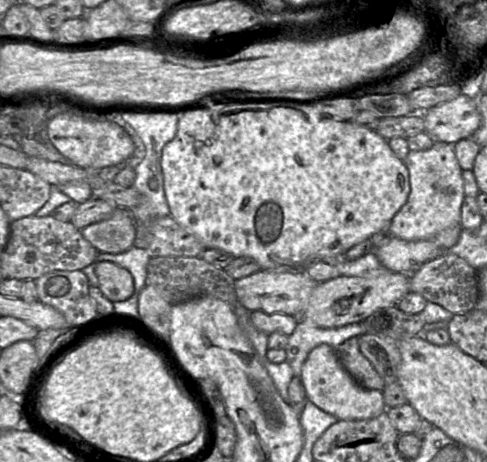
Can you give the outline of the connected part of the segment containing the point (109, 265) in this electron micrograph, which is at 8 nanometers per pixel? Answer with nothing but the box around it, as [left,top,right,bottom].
[96,262,134,302]

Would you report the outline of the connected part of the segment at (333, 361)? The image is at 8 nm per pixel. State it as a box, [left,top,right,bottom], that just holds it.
[300,344,387,420]

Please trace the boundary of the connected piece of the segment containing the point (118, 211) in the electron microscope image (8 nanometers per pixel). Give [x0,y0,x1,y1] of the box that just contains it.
[80,208,135,254]

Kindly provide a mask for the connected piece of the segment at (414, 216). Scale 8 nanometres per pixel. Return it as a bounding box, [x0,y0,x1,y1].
[390,141,465,241]

